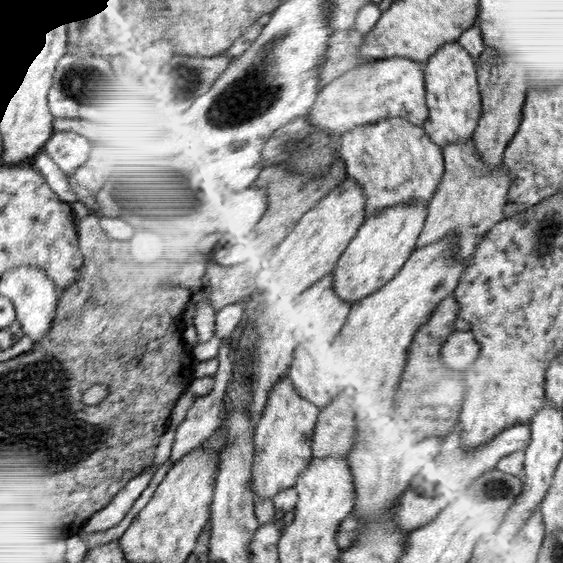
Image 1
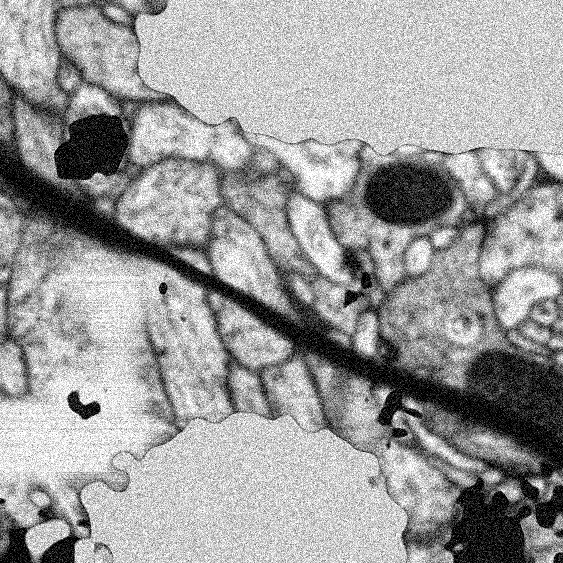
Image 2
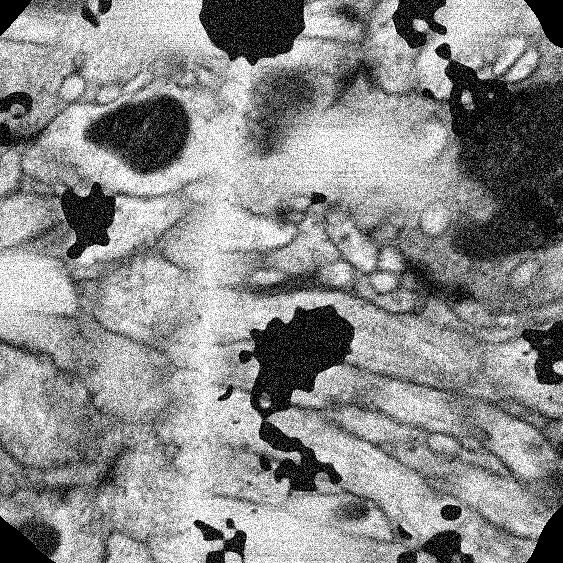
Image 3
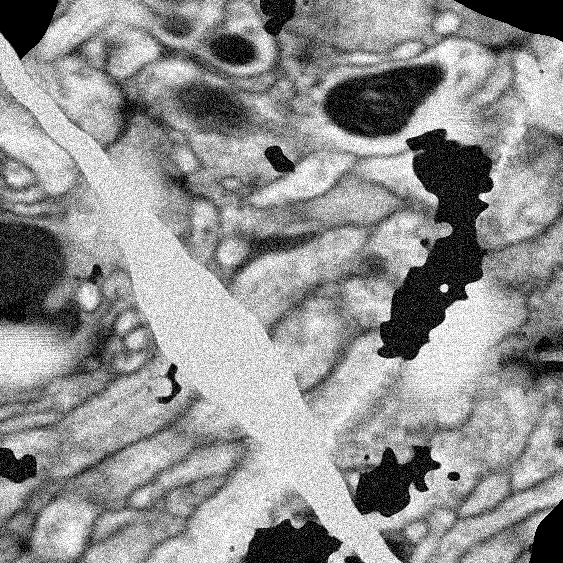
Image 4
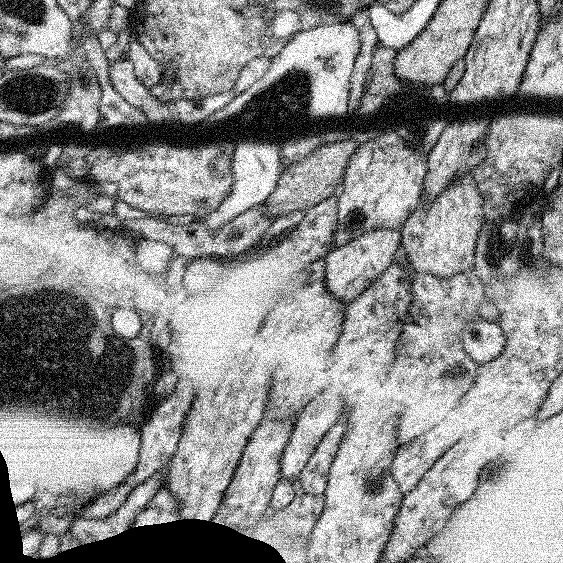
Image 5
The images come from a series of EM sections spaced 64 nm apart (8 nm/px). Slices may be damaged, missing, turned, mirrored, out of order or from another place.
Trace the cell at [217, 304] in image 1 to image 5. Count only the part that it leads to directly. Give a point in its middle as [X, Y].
[195, 241]

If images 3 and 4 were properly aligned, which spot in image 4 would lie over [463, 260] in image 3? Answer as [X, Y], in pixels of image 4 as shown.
[73, 340]

